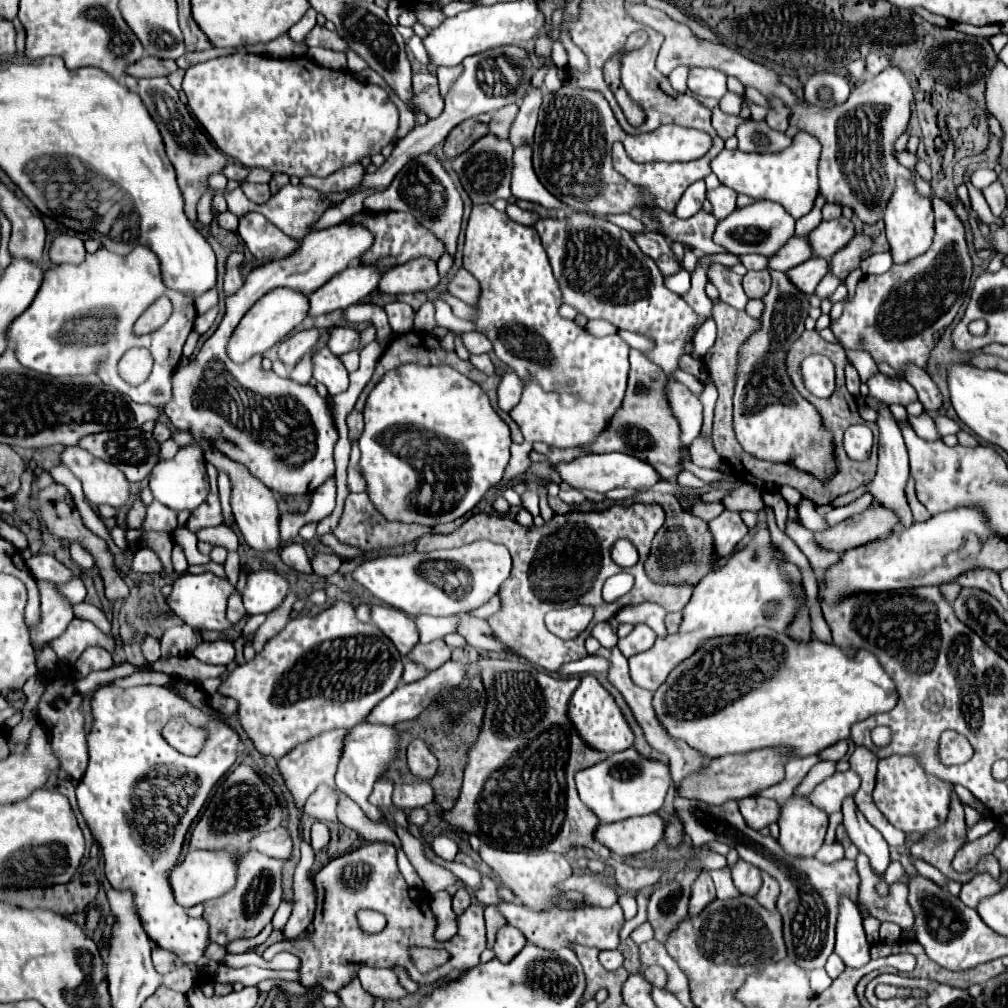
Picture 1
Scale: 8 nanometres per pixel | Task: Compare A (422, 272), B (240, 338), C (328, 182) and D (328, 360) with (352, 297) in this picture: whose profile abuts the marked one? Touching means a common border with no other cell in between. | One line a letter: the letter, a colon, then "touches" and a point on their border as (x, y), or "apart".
A: touches (380, 280)
B: touches (308, 306)
C: apart
D: apart

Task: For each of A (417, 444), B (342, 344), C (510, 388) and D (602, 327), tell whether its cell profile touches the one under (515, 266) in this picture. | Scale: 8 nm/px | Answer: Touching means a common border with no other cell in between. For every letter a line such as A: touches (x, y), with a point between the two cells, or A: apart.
A: touches (503, 473)
B: apart
C: touches (521, 389)
D: touches (598, 336)

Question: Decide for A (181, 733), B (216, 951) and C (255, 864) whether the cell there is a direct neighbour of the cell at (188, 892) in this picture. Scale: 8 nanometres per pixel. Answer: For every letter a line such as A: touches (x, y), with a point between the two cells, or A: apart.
A: apart
B: apart
C: touches (233, 885)

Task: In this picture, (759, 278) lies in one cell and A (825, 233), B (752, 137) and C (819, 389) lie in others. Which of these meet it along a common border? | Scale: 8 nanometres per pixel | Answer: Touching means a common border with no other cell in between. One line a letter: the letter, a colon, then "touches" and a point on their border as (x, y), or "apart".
A: apart
B: apart
C: apart

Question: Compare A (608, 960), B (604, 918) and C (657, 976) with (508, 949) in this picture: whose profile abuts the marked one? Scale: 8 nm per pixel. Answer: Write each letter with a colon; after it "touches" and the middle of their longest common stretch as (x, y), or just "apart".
A: apart
B: touches (519, 930)
C: apart

